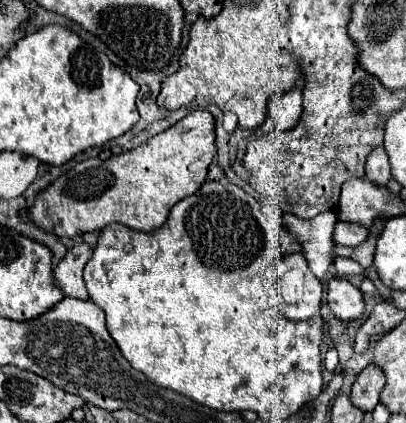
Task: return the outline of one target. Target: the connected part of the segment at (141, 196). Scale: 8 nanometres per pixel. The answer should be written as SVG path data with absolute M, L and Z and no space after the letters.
M193 111L131 151L113 155L107 161L85 159L77 163L71 171L45 187L45 191L39 191L35 203L21 219L33 219L37 227L59 235L59 239L91 233L111 223L153 233L167 221L171 207L195 193L205 181L207 167L215 157L213 137L211 113Z

